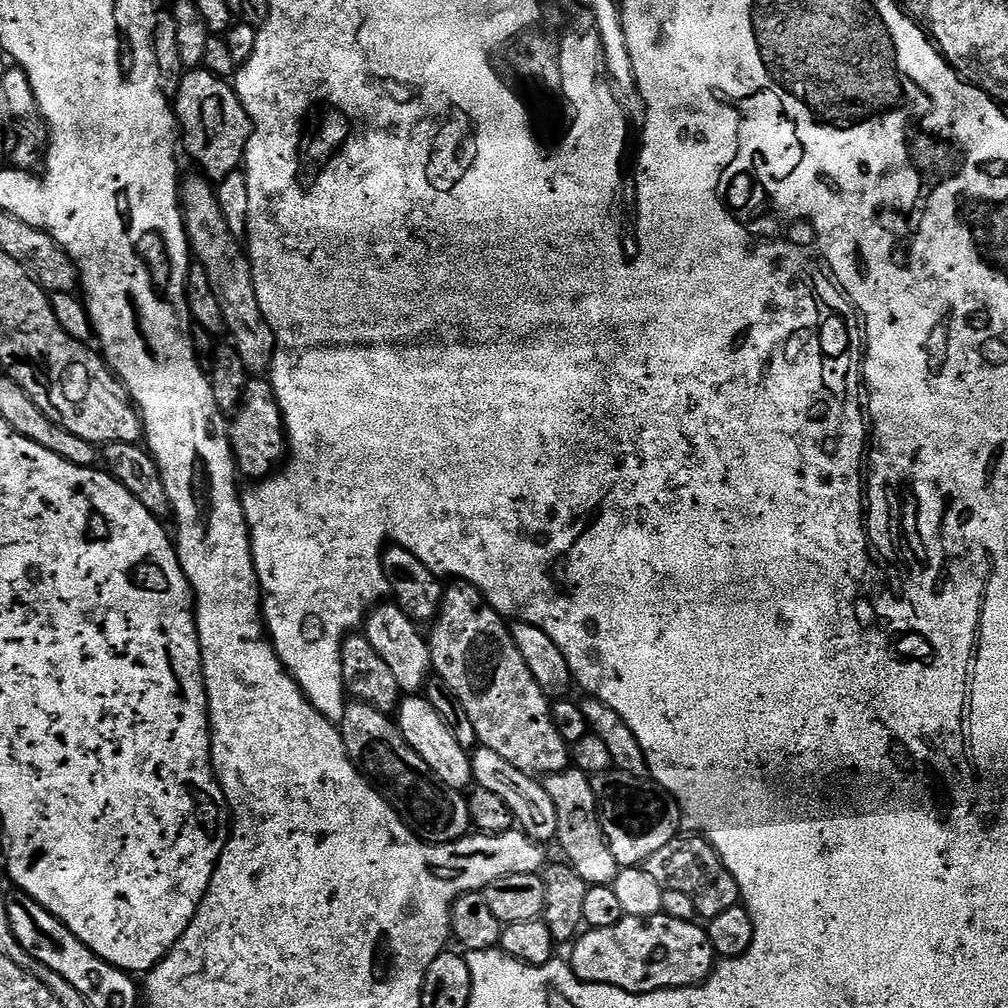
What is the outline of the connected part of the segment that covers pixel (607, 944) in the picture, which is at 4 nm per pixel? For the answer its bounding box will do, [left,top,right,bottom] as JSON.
[570,915,718,992]

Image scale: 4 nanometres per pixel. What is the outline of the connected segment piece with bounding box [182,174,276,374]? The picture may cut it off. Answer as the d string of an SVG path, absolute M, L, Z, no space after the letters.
M203 175L192 176L182 184L182 211L184 214L184 227L188 230L188 242L193 257L204 267L210 278L210 286L214 286L214 298L218 298L218 306L222 306L222 318L227 335L232 335L231 343L238 354L242 354L242 362L248 367L249 373L264 374L273 367L276 359L276 335L270 322L264 319L262 310L258 306L258 294L254 290L252 281L252 261L240 249L241 241L232 233L226 224L222 212L217 189Z

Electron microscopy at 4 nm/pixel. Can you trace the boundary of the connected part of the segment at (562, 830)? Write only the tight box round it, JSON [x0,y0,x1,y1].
[542,766,621,886]

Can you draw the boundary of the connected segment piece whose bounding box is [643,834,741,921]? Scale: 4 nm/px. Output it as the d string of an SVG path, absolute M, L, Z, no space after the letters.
M699 834L687 835L666 842L662 850L650 854L643 867L646 874L650 874L650 878L654 878L654 882L658 882L658 886L662 886L665 892L679 890L681 894L690 897L694 901L697 917L705 921L713 920L718 918L718 914L741 903L740 887L716 853L716 847Z

